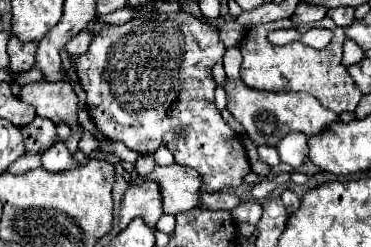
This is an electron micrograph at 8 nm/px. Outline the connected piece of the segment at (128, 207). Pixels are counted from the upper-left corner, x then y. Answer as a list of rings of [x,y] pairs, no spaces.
[[[143,182],[139,186],[129,186],[121,200],[119,228],[125,230],[133,218],[143,218],[147,226],[155,226],[163,214],[159,186],[155,182]]]

